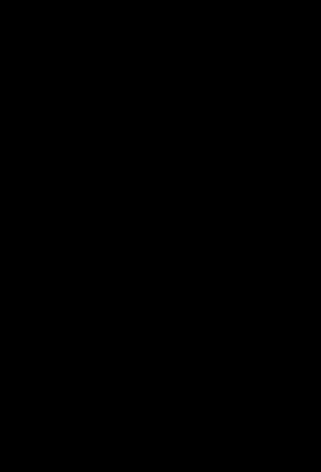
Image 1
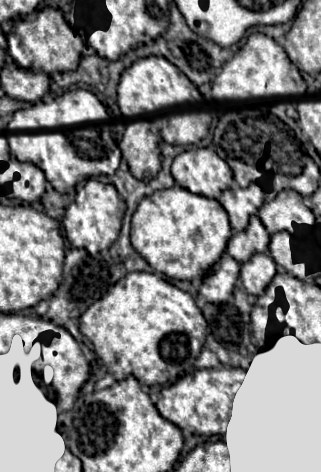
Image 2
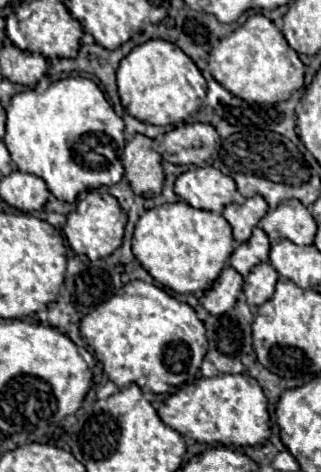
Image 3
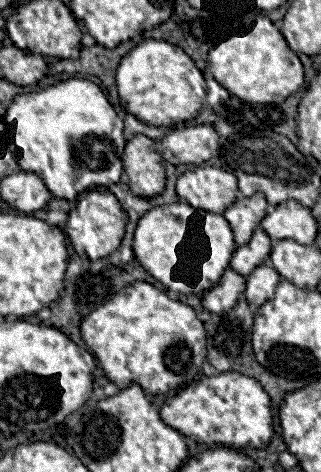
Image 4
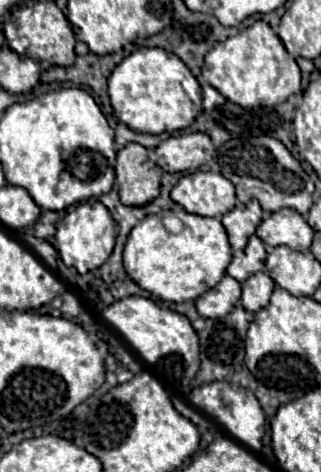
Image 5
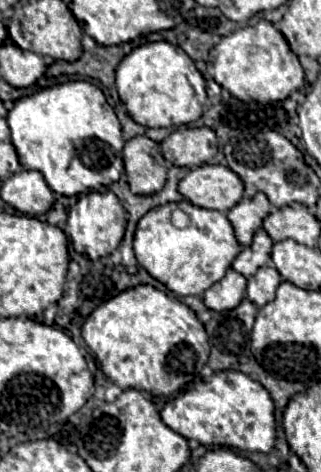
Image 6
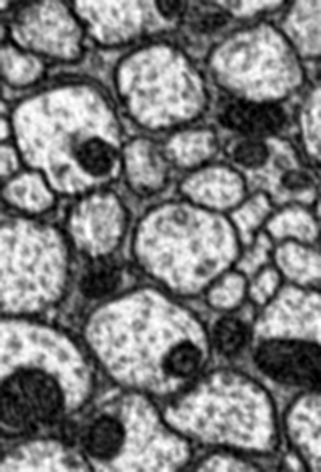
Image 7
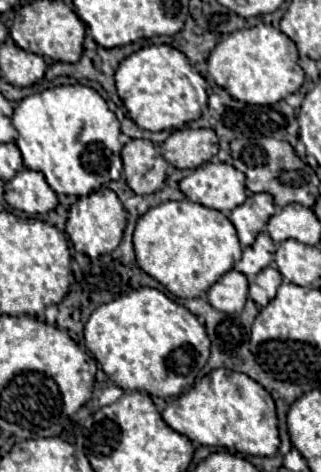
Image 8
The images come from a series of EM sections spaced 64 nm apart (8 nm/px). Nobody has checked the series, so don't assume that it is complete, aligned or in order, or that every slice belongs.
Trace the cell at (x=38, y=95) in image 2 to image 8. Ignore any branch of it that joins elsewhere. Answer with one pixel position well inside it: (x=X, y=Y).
(x=18, y=67)

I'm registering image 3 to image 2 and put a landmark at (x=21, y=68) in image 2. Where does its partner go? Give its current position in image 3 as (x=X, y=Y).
(x=19, y=50)

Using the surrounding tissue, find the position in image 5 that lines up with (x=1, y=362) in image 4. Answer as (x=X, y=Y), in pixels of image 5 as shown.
(x=5, y=357)

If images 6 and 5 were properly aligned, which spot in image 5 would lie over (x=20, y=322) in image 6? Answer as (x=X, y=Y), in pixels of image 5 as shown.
(x=26, y=315)

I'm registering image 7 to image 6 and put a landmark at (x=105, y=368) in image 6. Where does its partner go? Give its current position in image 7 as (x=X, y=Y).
(x=105, y=368)

